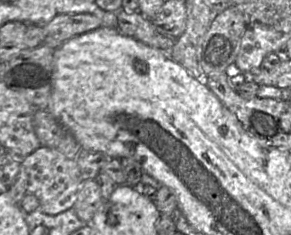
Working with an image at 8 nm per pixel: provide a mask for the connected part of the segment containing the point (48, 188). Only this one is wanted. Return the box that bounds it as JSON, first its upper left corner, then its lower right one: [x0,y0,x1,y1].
[18,146,82,215]

